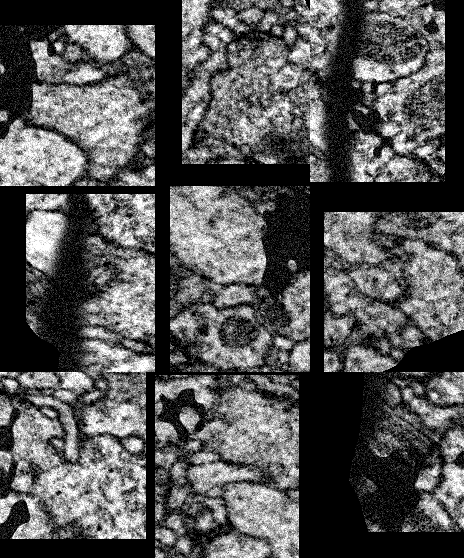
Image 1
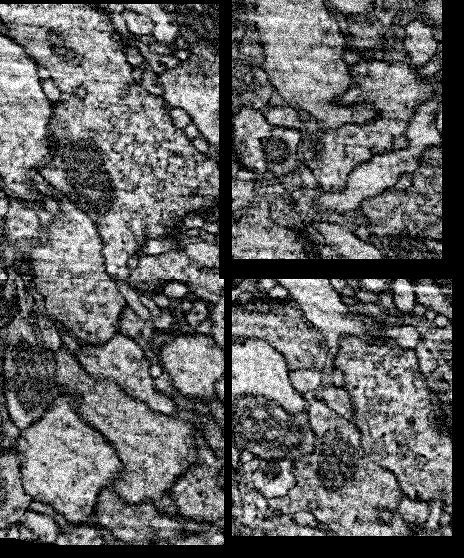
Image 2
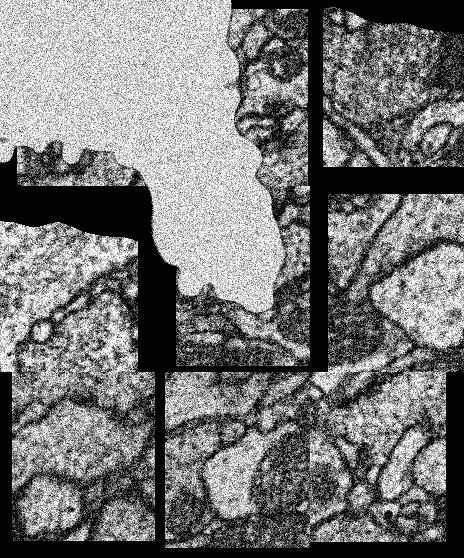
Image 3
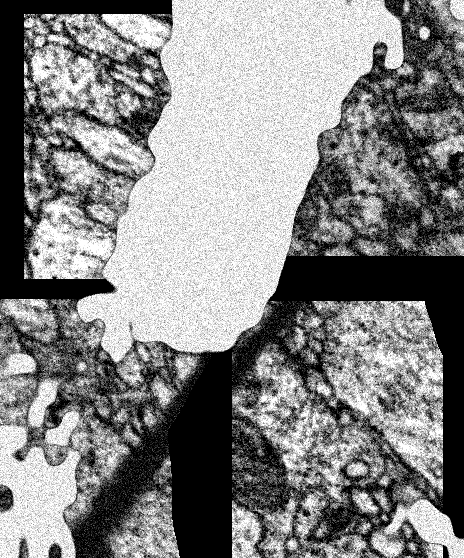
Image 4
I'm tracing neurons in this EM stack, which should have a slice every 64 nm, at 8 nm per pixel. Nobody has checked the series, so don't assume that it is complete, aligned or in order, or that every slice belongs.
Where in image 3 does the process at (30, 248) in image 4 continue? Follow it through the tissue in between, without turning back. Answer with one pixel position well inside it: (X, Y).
(436, 297)

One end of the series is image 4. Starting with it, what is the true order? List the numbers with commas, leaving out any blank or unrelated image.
4, 2, 1, 3

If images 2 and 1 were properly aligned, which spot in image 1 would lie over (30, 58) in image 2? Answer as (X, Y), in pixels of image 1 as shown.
(273, 486)

